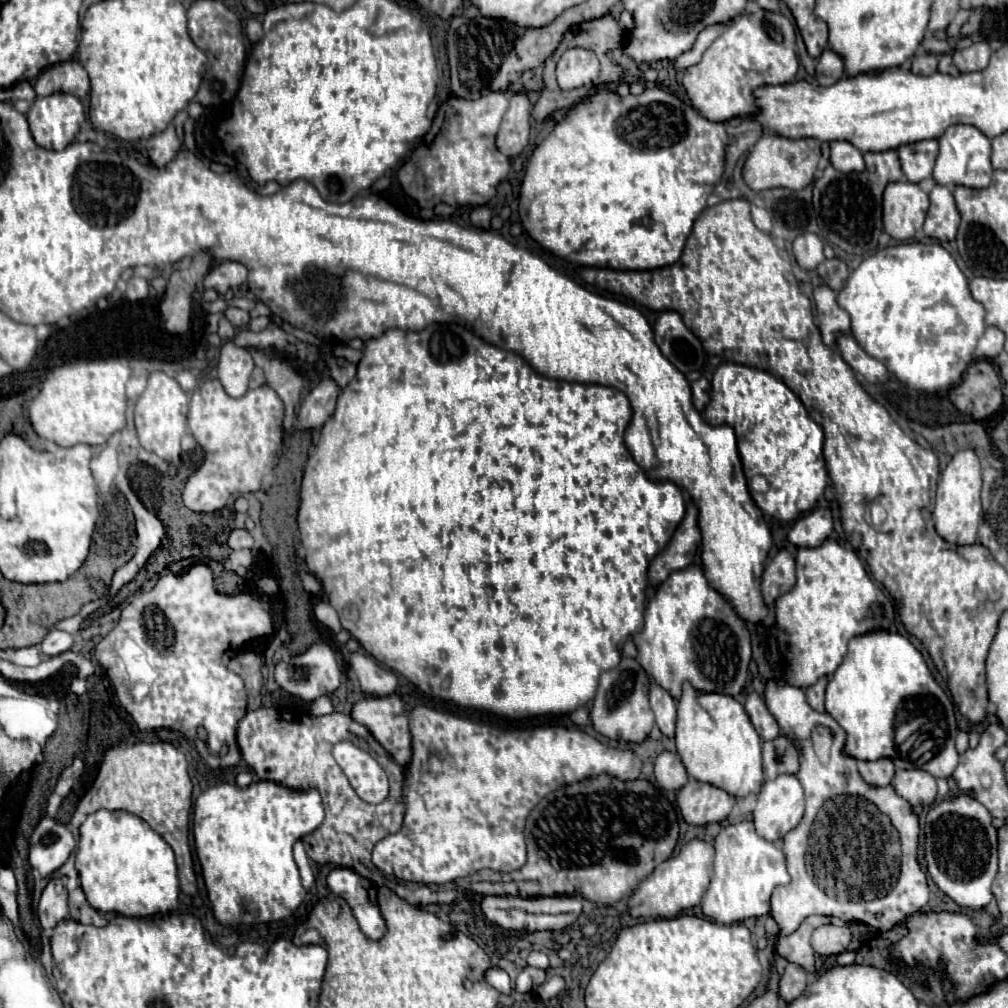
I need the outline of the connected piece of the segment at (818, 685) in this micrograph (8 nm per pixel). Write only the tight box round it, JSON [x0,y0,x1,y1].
[807,676,829,712]

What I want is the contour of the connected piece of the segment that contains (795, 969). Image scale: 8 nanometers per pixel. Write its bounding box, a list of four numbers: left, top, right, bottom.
[779,964,807,1002]

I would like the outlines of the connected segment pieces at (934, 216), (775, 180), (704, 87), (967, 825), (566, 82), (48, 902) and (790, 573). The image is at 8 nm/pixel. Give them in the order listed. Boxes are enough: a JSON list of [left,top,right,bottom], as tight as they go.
[[923,184,961,240],[743,134,821,190],[683,10,799,122],[925,794,997,910],[557,48,599,90],[39,878,69,928],[761,550,795,604]]

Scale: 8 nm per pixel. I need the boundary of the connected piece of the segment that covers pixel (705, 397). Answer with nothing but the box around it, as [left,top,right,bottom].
[691,378,709,412]

